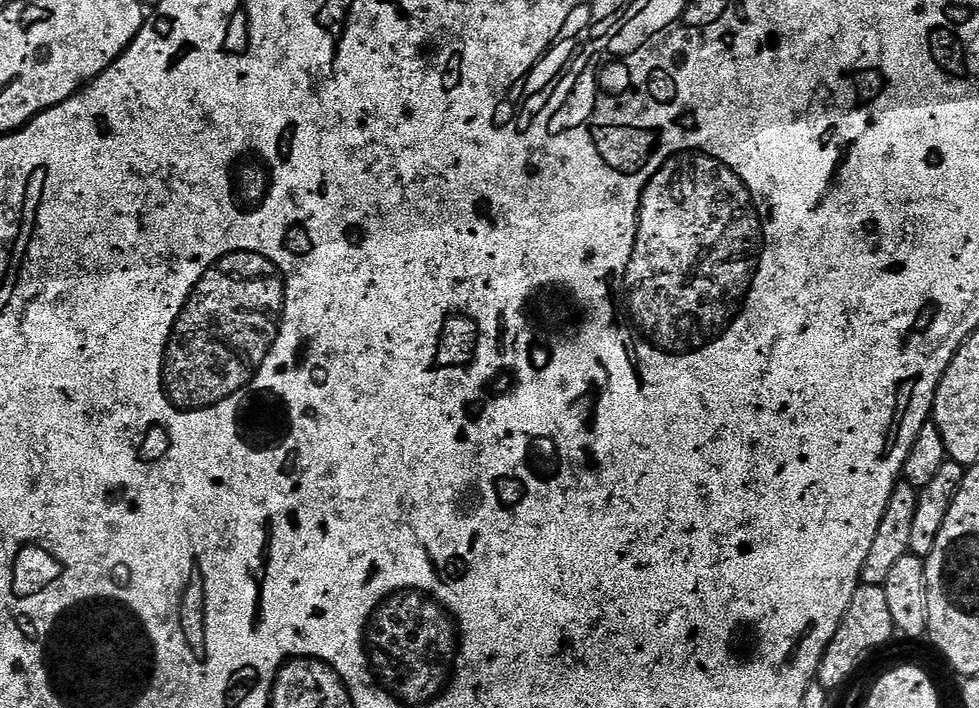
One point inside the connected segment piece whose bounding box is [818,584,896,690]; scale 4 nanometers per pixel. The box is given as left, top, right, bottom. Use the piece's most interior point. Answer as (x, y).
(867, 624)

